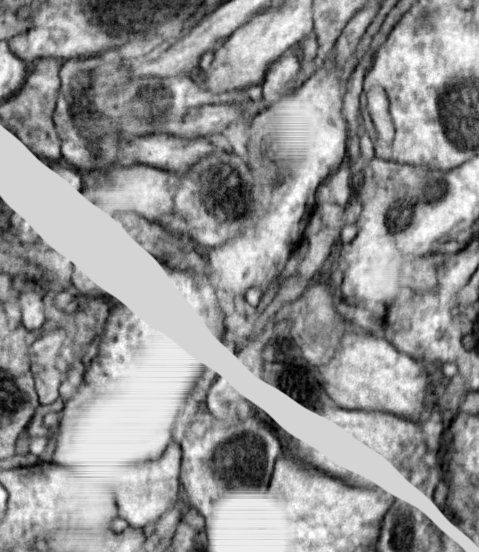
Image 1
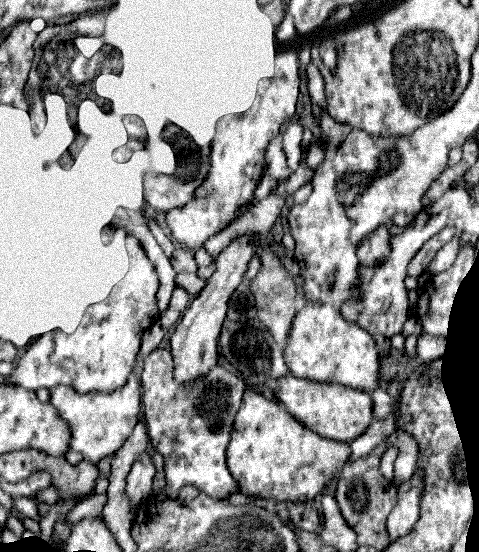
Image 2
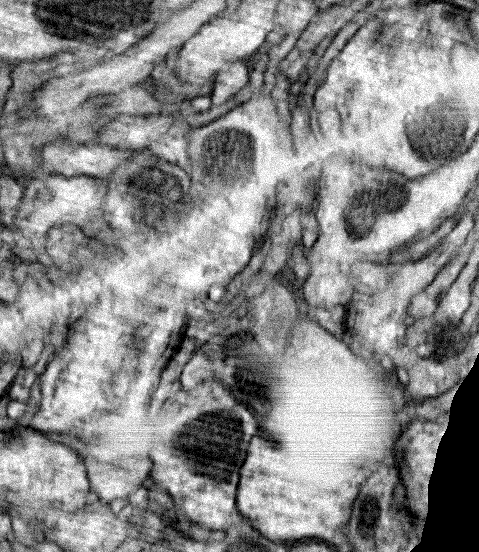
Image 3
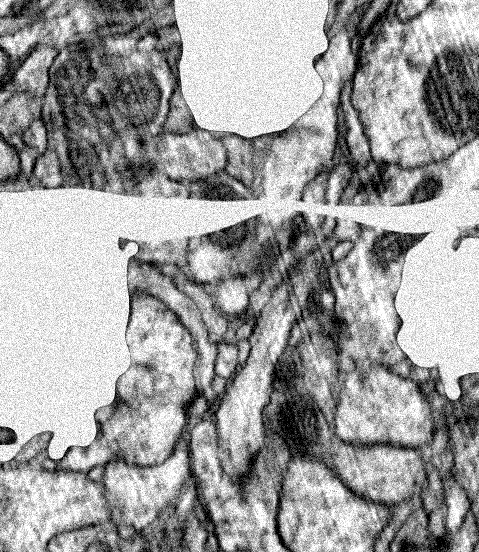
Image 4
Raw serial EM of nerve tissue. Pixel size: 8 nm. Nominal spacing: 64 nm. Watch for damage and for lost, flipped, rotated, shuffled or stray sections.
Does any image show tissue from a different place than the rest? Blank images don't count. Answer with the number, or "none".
none

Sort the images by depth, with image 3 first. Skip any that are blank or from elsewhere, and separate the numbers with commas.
3, 1, 2, 4

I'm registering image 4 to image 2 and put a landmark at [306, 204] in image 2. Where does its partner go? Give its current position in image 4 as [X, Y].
[345, 261]

